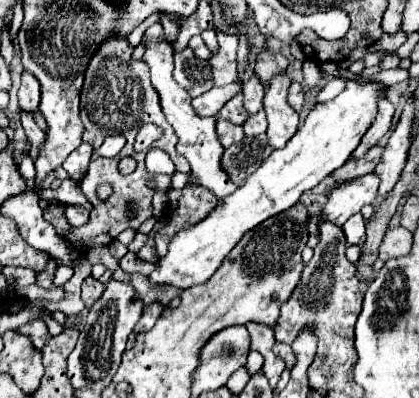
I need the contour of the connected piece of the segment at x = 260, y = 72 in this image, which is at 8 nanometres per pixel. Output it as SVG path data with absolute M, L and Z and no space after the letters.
M263 50L257 58L257 66L255 66L255 74L261 78L261 84L265 86L265 90L269 88L269 82L277 76L283 74L287 68L289 60L283 54L273 54L269 50Z

